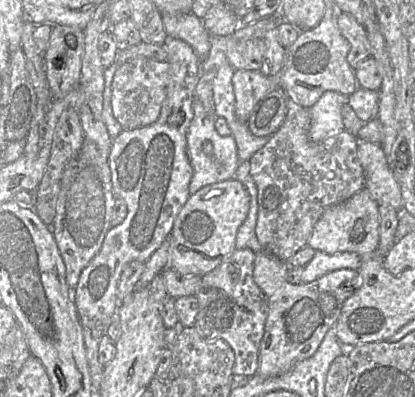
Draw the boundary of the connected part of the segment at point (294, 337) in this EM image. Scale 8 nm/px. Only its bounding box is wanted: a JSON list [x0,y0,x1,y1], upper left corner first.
[253,251,358,377]

